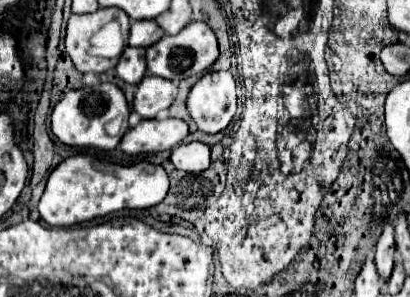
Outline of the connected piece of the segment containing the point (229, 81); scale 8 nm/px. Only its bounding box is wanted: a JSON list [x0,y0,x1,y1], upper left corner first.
[187,72,237,134]

